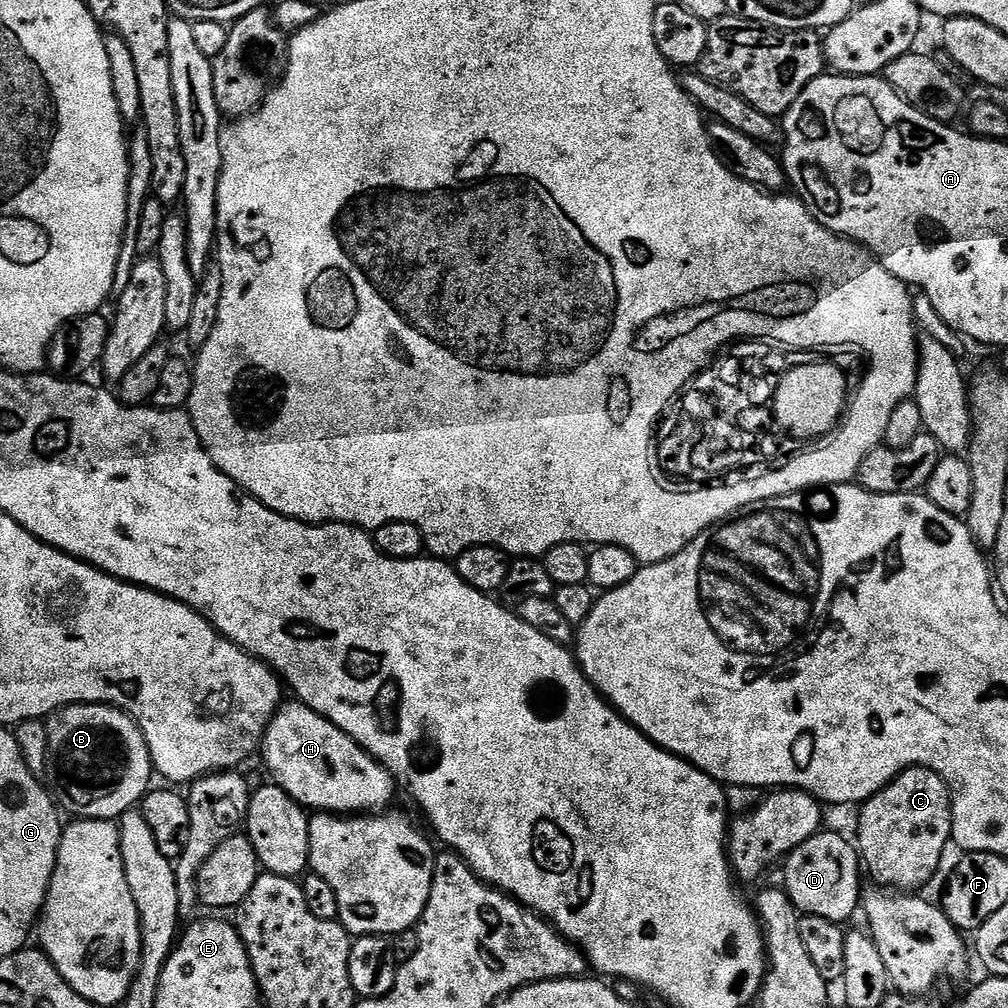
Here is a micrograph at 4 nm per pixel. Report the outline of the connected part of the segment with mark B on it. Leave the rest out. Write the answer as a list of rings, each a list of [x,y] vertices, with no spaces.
[[[70,704],[66,708],[59,708],[58,711],[53,712],[51,716],[47,717],[46,723],[48,725],[46,777],[48,776],[49,780],[47,780],[47,783],[50,785],[51,795],[54,797],[57,805],[65,813],[68,811],[69,817],[81,820],[110,820],[116,822],[119,821],[124,813],[133,811],[143,801],[145,794],[150,791],[150,785],[153,783],[151,780],[152,776],[154,777],[154,769],[146,738],[140,733],[140,727],[133,722],[131,716],[127,716],[119,708],[113,708],[111,704]]]

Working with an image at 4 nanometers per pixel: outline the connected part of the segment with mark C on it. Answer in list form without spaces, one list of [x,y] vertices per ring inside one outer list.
[[[907,768],[890,781],[878,794],[865,800],[860,808],[860,823],[855,825],[855,843],[863,867],[888,890],[920,890],[932,880],[932,875],[944,860],[944,851],[952,839],[952,791],[946,781],[929,768]]]

